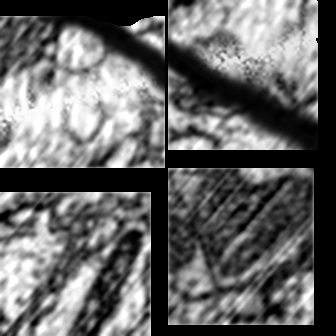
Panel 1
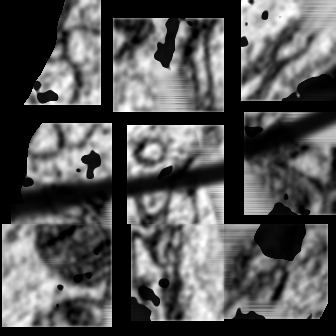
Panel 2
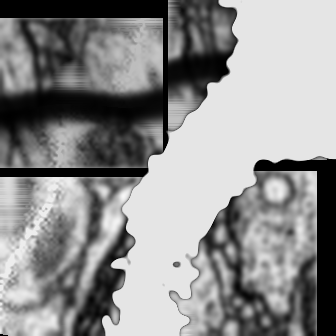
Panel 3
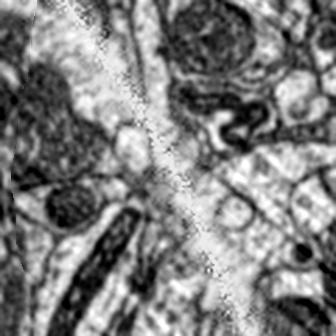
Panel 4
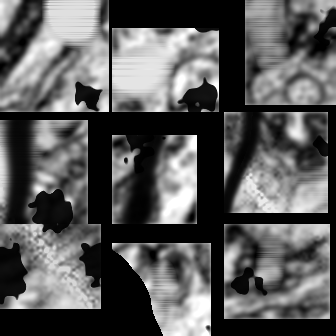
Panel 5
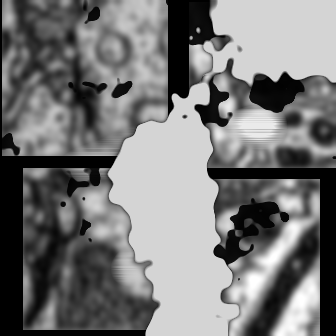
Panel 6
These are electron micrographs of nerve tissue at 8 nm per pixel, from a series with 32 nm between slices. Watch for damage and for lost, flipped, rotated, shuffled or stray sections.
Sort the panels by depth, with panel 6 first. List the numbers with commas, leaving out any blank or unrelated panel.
6, 5, 4, 1, 3, 2

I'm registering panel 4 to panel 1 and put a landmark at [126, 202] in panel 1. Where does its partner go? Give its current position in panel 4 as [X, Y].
[163, 206]

